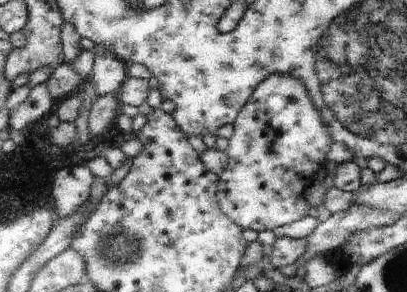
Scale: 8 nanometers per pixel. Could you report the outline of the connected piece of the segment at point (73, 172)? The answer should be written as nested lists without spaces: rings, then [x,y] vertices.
[[[85,164],[59,169],[54,179],[51,196],[55,200],[55,210],[59,211],[60,219],[71,215],[75,209],[79,209],[79,205],[87,203],[93,183],[95,183],[95,175]]]

